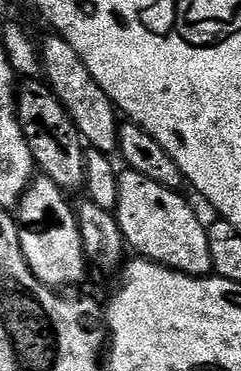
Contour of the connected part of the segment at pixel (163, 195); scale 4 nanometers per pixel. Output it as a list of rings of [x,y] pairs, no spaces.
[[[130,169],[124,170],[118,180],[119,199],[114,207],[115,220],[121,225],[128,248],[136,256],[151,259],[174,271],[210,276],[212,269],[207,227],[199,220],[198,213],[182,199],[182,194],[170,191],[165,185]]]

